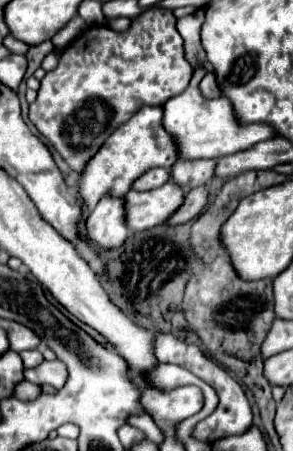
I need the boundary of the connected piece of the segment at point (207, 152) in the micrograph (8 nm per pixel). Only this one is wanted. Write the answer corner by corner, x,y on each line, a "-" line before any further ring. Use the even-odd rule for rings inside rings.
198,66
194,71
192,80
188,88
180,94
174,96
164,104
164,128
176,138
180,158
184,160
196,160
196,158
220,158
228,156
234,152
242,152
252,148
258,142
270,140
276,136
276,130
270,124
264,122
254,122
254,124
240,124
236,120
232,102
222,96
222,98
206,98
200,92
200,80
206,75
204,66

